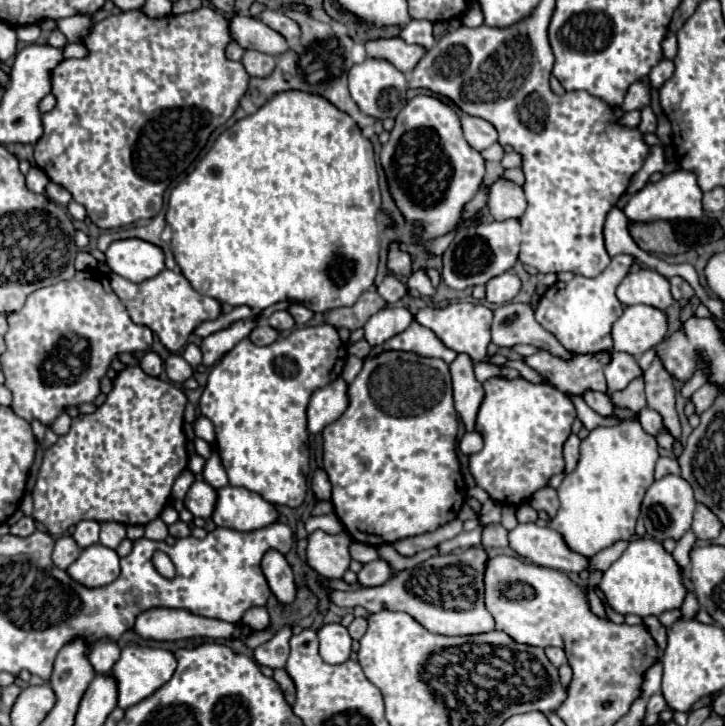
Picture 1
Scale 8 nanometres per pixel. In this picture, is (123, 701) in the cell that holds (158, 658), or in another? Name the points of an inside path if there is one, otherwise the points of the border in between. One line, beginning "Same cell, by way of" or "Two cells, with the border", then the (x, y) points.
Same cell, by way of (134, 681), (124, 688)

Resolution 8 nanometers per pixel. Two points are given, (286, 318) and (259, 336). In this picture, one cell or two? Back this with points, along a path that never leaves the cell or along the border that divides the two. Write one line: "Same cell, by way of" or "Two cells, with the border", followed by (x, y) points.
Two cells, with the border (267, 322), (270, 324), (270, 327), (274, 327), (274, 329), (277, 329), (279, 332), (283, 334)

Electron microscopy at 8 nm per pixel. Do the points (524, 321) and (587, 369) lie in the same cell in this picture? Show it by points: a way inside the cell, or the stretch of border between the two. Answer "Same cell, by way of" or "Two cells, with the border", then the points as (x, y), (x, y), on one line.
Two cells, with the border (539, 348), (544, 348), (546, 349), (546, 351), (549, 351), (550, 353), (553, 353), (554, 355), (561, 357), (562, 359), (570, 358), (572, 353)

